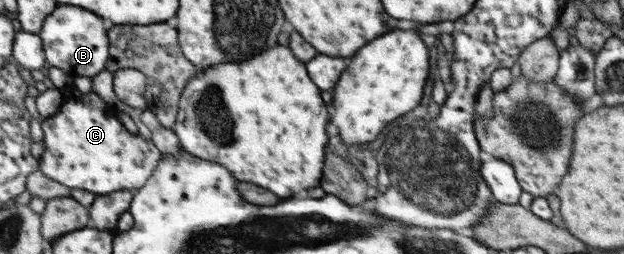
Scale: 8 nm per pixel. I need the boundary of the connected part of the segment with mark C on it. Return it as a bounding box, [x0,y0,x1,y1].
[39,85,164,194]

